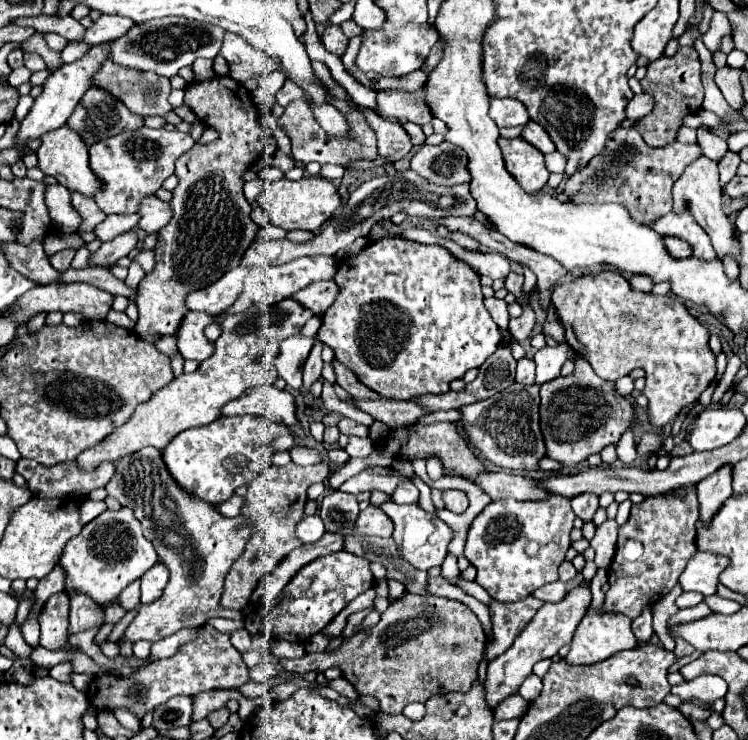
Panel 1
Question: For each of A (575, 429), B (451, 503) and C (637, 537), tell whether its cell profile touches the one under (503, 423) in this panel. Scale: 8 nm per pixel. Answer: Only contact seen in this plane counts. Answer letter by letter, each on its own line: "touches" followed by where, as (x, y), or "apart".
A: touches (539, 422)
B: apart
C: apart

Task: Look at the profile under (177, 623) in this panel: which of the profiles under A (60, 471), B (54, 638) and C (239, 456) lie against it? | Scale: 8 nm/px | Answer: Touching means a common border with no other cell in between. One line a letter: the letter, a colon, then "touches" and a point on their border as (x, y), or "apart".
A: touches (112, 474)
B: apart
C: touches (180, 485)

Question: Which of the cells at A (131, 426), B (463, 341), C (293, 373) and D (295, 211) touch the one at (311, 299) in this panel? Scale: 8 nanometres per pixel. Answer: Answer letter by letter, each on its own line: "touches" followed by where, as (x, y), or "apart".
A: touches (303, 305)
B: touches (336, 296)
C: apart
D: apart

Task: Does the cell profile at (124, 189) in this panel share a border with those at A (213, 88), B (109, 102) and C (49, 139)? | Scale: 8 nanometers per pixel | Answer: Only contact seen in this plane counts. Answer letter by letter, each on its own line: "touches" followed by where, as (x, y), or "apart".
A: touches (180, 156)
B: touches (115, 135)
C: touches (96, 172)

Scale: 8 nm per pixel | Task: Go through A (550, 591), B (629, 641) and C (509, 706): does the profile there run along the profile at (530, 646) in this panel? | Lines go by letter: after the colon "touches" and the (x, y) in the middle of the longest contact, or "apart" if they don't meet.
A: touches (557, 600)
B: touches (585, 613)
C: touches (504, 698)

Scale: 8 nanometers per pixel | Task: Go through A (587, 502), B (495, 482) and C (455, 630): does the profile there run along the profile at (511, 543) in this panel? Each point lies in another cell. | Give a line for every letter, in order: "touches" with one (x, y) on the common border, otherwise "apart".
A: touches (571, 508)
B: touches (520, 499)
C: apart

